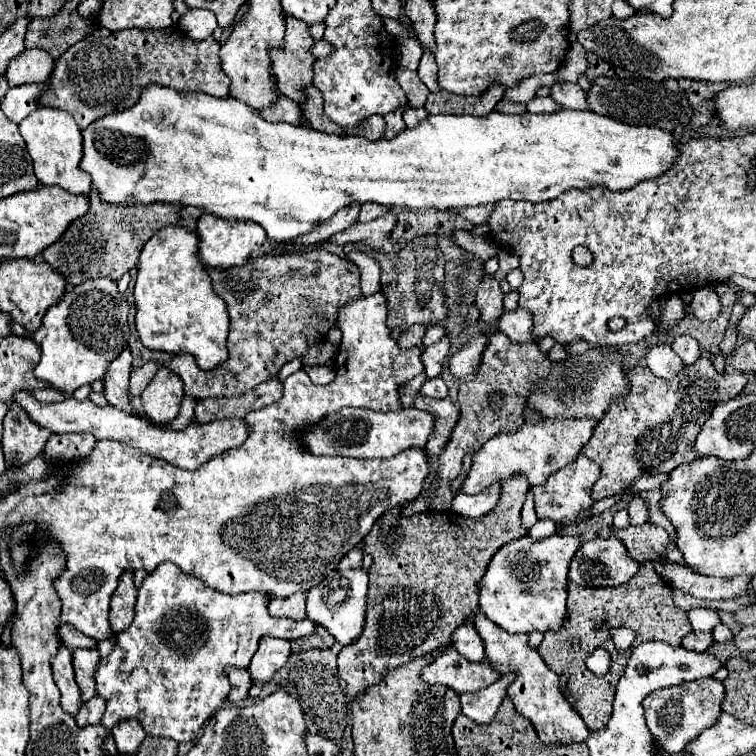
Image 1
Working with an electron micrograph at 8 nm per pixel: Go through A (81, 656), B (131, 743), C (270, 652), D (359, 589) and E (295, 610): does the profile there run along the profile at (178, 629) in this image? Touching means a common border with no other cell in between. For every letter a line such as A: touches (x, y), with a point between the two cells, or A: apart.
A: touches (94, 676)
B: touches (130, 718)
C: touches (259, 641)
D: touches (312, 620)
E: touches (281, 617)

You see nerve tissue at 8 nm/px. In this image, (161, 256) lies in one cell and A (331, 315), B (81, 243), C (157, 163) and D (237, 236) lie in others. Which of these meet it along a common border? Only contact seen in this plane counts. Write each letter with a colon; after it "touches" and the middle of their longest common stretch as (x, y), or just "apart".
A: touches (227, 333)
B: touches (151, 237)
C: apart
D: touches (199, 247)

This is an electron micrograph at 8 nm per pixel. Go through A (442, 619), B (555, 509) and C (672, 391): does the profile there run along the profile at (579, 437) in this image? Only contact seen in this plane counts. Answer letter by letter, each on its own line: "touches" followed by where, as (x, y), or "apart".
A: touches (520, 473)
B: touches (556, 470)
C: touches (590, 436)

